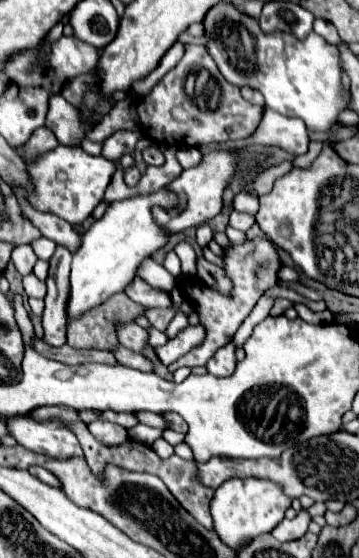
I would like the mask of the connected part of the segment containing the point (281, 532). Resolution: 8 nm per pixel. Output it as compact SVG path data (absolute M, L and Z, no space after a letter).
M301 510L293 520L283 520L271 534L279 540L279 542L289 542L289 540L297 540L307 532L311 518Z

